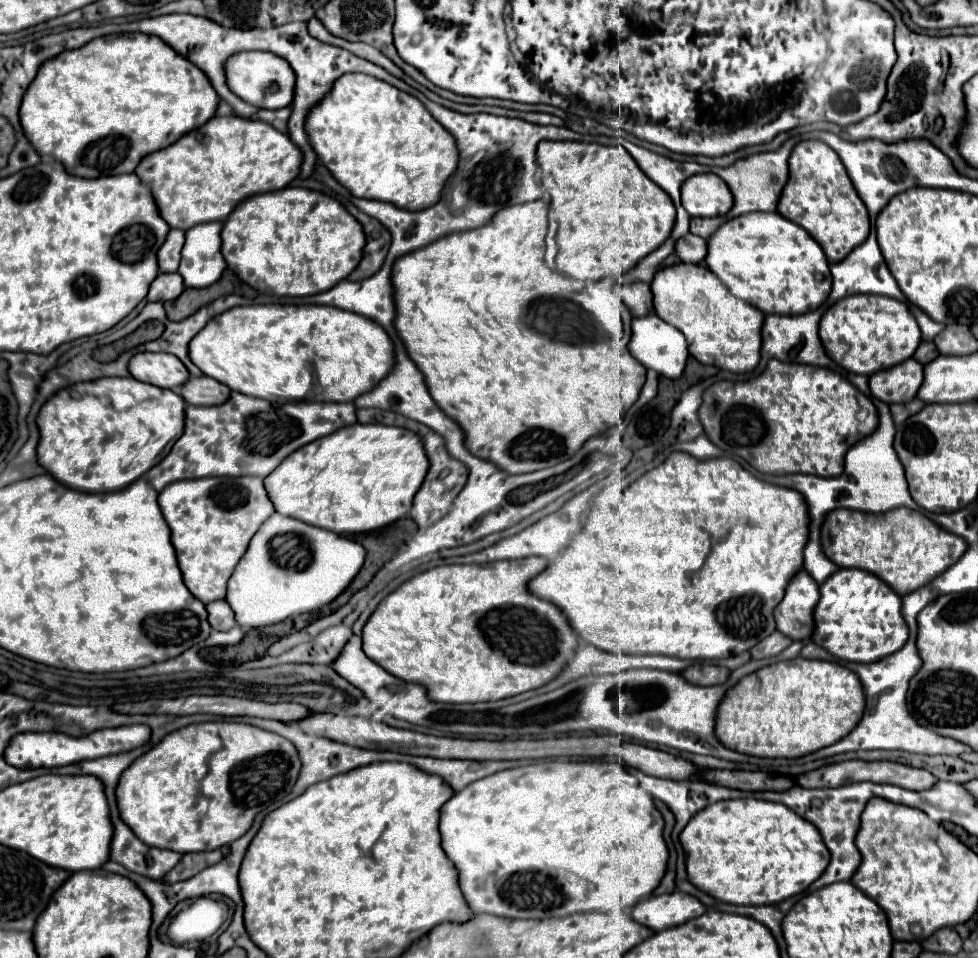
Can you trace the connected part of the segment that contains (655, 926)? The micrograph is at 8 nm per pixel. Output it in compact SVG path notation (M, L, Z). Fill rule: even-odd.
M671 892L661 896L649 896L633 908L633 920L651 928L653 932L679 926L705 912L705 906L683 892Z

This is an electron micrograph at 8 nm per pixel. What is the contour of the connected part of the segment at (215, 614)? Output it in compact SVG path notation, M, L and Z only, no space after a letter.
M225 600L209 602L205 608L209 612L209 624L213 630L231 630L235 626L233 610Z

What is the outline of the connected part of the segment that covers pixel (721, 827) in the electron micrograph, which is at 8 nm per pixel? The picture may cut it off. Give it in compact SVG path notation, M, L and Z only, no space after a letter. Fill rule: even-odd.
M755 798L721 800L709 804L689 820L687 828L683 828L679 834L679 840L685 850L689 882L705 894L713 896L715 900L727 904L761 906L781 902L785 898L805 892L829 864L829 852L819 836L819 830L811 822L803 820L787 806Z

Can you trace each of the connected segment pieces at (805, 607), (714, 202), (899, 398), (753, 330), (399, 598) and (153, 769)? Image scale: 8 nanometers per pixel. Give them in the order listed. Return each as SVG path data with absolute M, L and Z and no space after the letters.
M799 570L785 588L785 596L775 608L773 616L777 630L787 634L791 640L805 640L813 632L813 608L819 600L819 584L805 572Z
M695 174L681 186L681 204L689 216L723 216L733 206L733 196L715 174Z
M905 360L895 368L885 368L869 376L871 394L887 404L911 402L923 382L923 366L919 362Z
M673 264L659 270L651 282L655 314L679 328L687 340L689 354L701 364L729 372L749 372L759 362L763 314L737 300L723 282L701 264Z
M519 558L425 570L379 602L363 626L363 652L395 678L421 684L433 702L487 702L535 690L559 674L579 644L561 610L527 592L527 582L545 566L547 558Z
M201 722L167 734L157 746L139 756L119 778L115 796L121 820L133 828L139 840L155 848L187 854L215 850L241 838L247 828L251 828L255 814L265 802L283 796L293 788L297 774L297 752L281 736L249 724Z

